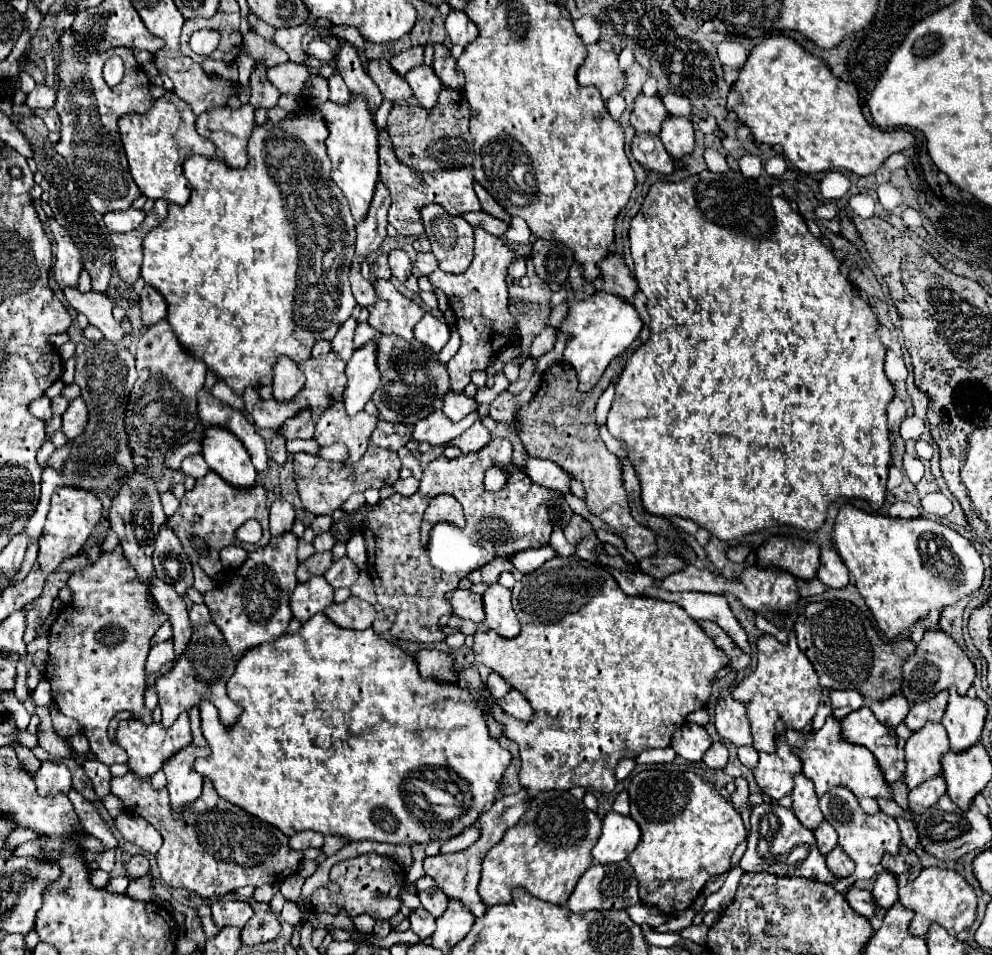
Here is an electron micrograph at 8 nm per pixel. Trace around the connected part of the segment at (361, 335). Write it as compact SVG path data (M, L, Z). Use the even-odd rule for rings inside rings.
M368 322L358 324L358 328L356 328L356 336L354 336L354 346L356 346L356 348L358 348L358 346L364 346L364 342L376 338L376 334L378 334L378 332L372 330L372 326L368 326Z

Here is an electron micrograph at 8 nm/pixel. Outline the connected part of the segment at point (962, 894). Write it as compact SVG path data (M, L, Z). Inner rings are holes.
M924 868L920 876L910 882L908 874L898 876L898 902L914 910L914 918L910 922L910 934L924 936L932 924L946 928L948 934L956 936L962 930L968 930L976 920L976 896L968 882L954 870L944 868Z

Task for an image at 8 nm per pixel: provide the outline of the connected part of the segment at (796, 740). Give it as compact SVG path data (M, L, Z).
M830 716L826 720L826 724L822 726L822 730L818 730L818 732L802 734L796 730L786 730L786 740L792 746L792 752L802 762L802 774L814 782L818 796L826 794L834 786L844 786L858 798L860 806L868 814L876 814L880 810L878 802L876 802L878 798L886 798L886 800L894 798L892 788L884 780L884 774L878 768L874 754L868 752L864 746L852 746L852 744L844 742L844 738L840 736L840 722L836 718Z

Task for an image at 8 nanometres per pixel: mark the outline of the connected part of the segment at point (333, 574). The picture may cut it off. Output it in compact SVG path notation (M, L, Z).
M346 556L340 558L338 562L334 562L328 572L324 574L326 582L338 590L338 588L350 588L356 580L358 580L358 568L354 566L352 560L348 560Z

